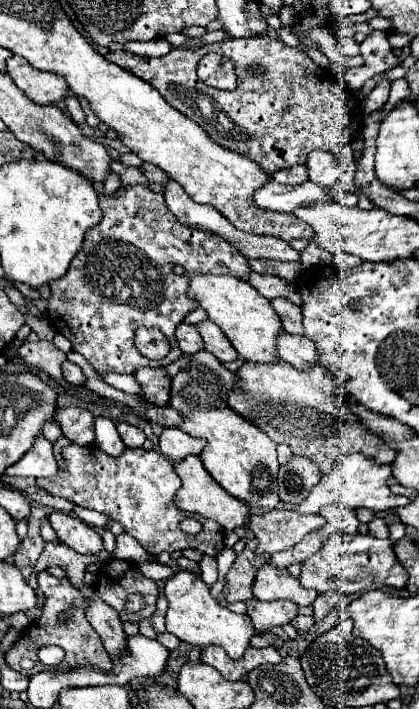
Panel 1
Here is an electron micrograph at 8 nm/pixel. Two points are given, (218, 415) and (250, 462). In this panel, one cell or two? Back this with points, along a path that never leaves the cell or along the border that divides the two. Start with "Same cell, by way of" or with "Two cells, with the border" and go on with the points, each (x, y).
Same cell, by way of (250, 437)

